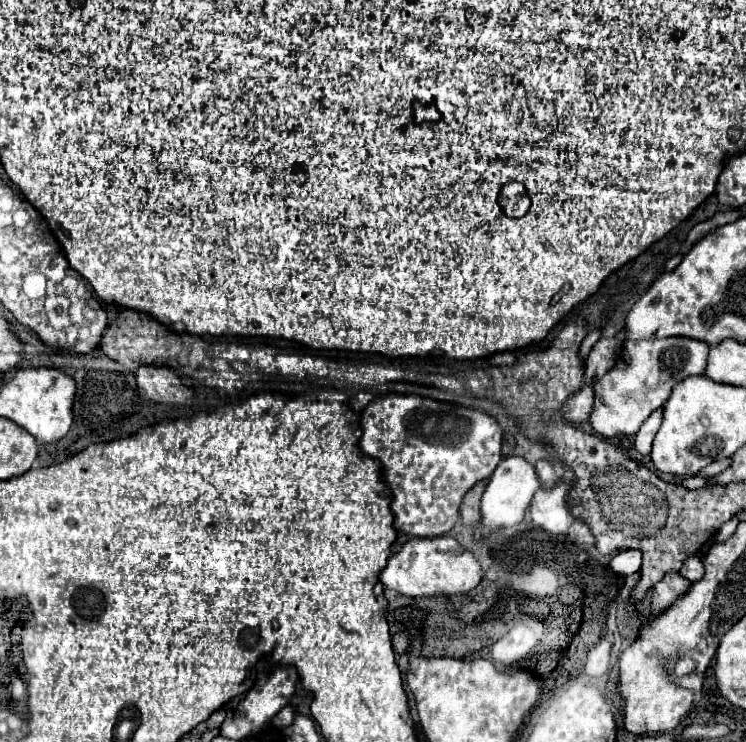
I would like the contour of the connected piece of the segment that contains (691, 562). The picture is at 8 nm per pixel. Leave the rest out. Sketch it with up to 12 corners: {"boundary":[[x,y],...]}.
{"boundary":[[700,554],[682,564],[680,574],[690,582],[704,576]]}

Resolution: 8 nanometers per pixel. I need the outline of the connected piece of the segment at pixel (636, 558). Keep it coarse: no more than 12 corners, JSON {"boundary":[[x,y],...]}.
{"boundary":[[620,550],[610,568],[620,576],[640,570],[638,550]]}

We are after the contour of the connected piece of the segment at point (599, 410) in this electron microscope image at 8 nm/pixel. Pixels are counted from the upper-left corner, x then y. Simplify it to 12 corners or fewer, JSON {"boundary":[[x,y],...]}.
{"boundary":[[696,338],[626,342],[594,384],[590,424],[632,436],[704,374]]}

